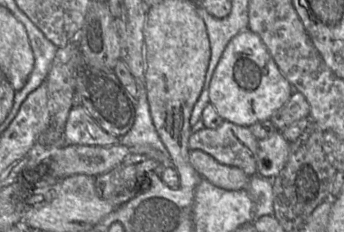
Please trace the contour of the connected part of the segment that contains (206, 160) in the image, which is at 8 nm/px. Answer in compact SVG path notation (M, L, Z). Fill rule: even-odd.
M201 150L189 153L189 162L202 179L224 190L245 189L249 176L240 168L223 165Z

